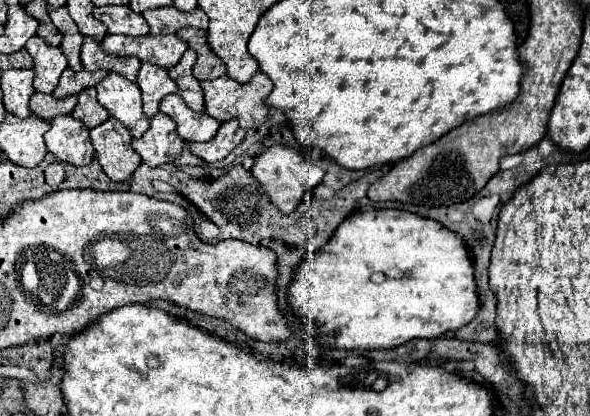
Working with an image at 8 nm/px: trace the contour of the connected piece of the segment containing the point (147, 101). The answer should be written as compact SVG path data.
M146 62L140 66L136 82L142 90L142 106L148 118L158 114L158 104L164 96L178 92L178 86L174 84L174 80L168 78L168 70Z

